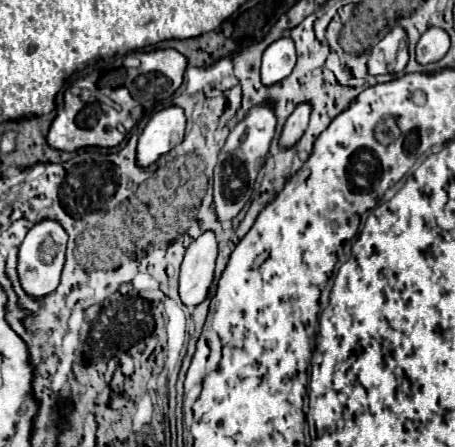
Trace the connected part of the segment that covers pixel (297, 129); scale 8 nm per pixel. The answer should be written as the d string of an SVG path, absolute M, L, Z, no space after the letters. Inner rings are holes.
M301 104L295 108L295 112L287 118L283 130L281 130L281 136L279 136L279 146L281 148L291 148L299 142L301 134L305 132L307 128L307 122L309 122L309 114L311 114L311 106L307 104Z

